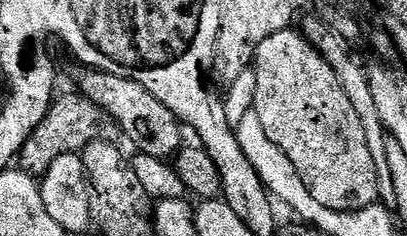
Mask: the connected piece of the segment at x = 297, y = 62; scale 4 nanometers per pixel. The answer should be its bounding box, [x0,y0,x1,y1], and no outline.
[252,27,379,213]

